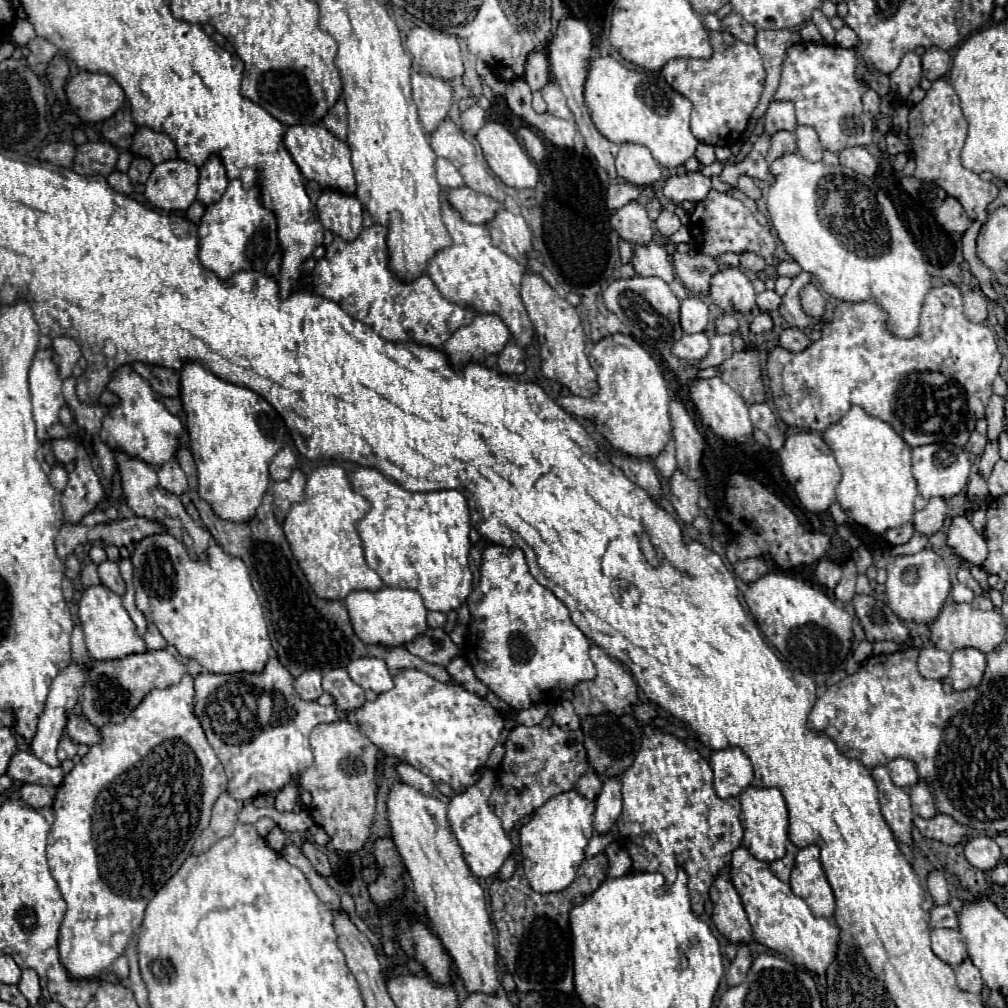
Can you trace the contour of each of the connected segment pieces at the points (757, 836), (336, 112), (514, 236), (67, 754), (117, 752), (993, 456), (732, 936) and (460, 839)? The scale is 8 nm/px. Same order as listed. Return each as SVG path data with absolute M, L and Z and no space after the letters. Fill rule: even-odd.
M750 786L740 794L740 804L742 804L740 818L744 826L742 846L748 848L748 852L762 862L774 862L782 858L786 854L786 842L788 842L788 810L778 788Z
M340 98L336 102L336 106L324 116L324 126L338 138L338 140L346 140L346 132L348 132L348 118L346 118L346 104Z
M500 210L490 222L486 222L486 228L494 246L516 258L520 264L526 264L526 252L532 250L532 236L520 214Z
M64 736L60 740L60 744L58 744L58 758L60 758L60 762L66 760L66 758L74 758L76 750L78 750L78 744L74 740L70 740L68 736Z
M184 674L178 684L174 684L170 688L164 688L164 690L150 692L150 696L146 696L146 700L142 700L142 704L138 704L138 708L126 718L126 722L102 726L100 728L102 742L96 744L96 746L90 746L88 754L80 760L80 764L76 764L72 768L72 772L66 774L62 784L58 786L56 800L52 804L56 820L54 820L52 830L48 834L48 864L50 864L50 874L56 880L58 890L60 890L62 898L68 904L64 922L60 926L60 938L58 938L60 960L66 966L66 970L70 972L70 976L76 978L76 980L96 978L98 974L110 970L112 962L118 956L124 954L126 946L130 944L130 938L142 926L142 918L144 918L144 910L146 910L148 902L162 888L162 884L168 882L176 874L180 864L190 856L194 840L202 834L202 830L210 822L210 812L212 812L212 806L214 806L216 798L222 792L226 792L224 768L222 768L216 752L208 744L208 740L206 740L204 732L202 732L202 726L200 726L200 722L198 722L198 718L194 716L194 710L192 710L194 708L194 704L192 704L194 702L194 684L192 682L194 682L194 678L190 674Z
M988 440L986 448L984 448L984 454L980 456L980 464L978 464L978 470L982 472L982 476L988 476L998 460L1000 460L1000 456L998 456L998 440Z
M724 868L710 888L710 900L714 904L712 922L718 932L732 944L748 944L752 928L742 908L742 900L730 882L730 868Z
M494 770L484 772L474 786L470 786L468 790L460 794L454 794L448 804L448 822L450 822L452 834L456 836L456 842L462 848L464 862L468 864L470 872L476 878L490 878L497 875L504 860L512 854L512 842L506 836L498 816L494 814L494 808L488 802L490 792L496 783L496 776L497 773Z

